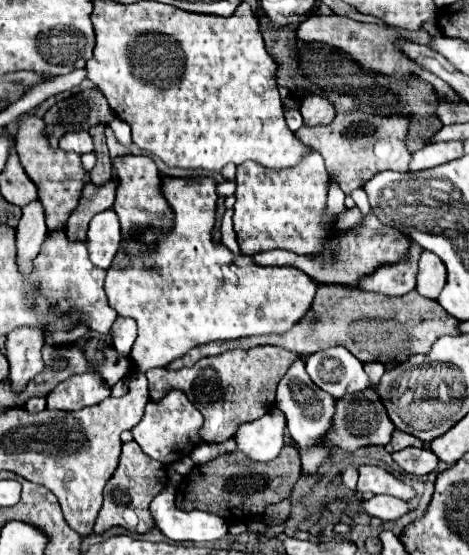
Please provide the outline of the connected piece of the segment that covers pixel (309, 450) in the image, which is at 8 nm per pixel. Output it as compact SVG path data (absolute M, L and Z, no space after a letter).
M295 360L277 386L277 406L287 416L287 432L299 448L301 472L313 476L319 470L319 466L323 466L331 458L331 452L325 446L323 438L333 430L335 398L311 382L311 378L305 372L303 360Z

